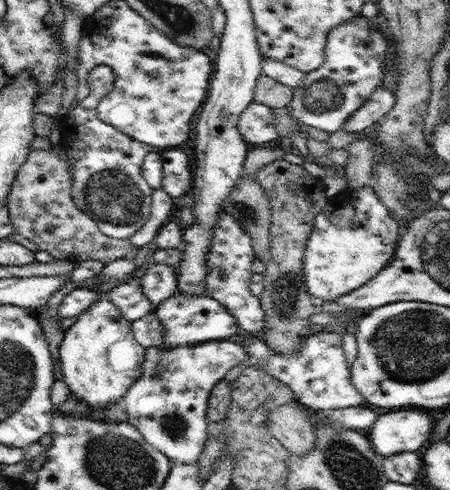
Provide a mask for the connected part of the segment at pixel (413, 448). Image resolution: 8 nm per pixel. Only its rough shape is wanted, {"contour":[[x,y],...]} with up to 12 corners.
{"contour":[[427,410],[383,411],[371,447],[384,459],[428,444]]}

